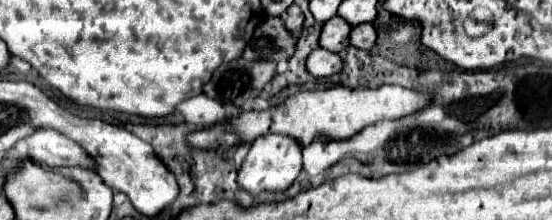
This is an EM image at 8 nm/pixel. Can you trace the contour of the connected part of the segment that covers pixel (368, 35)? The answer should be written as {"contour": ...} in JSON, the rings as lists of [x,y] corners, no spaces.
{"contour":[[[358,24],[358,26],[352,26],[352,32],[350,32],[350,44],[356,46],[356,48],[362,48],[362,50],[370,50],[374,44],[376,44],[376,38],[378,38],[378,32],[374,28],[374,24]]]}

